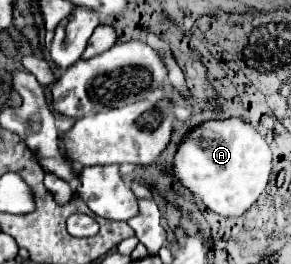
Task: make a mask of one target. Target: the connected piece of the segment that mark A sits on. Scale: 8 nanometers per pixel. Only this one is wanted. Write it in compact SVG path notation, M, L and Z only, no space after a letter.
M218 120L218 122L206 122L200 128L192 130L180 144L176 156L174 156L174 166L172 172L174 176L194 194L198 194L204 204L214 210L220 216L226 218L238 218L248 210L258 196L264 192L268 178L272 170L272 152L266 140L244 120Z

